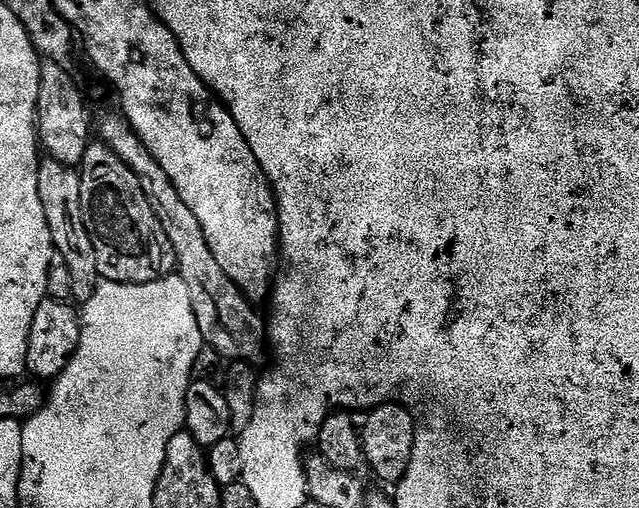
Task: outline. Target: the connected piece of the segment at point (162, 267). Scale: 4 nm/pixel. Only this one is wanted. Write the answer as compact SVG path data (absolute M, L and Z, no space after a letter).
M92 143L87 146L83 164L78 166L81 179L81 211L89 239L93 239L93 251L97 255L97 271L104 281L116 281L126 285L140 285L155 281L159 277L169 277L176 272L175 252L165 235L165 227L153 215L153 208L145 199L137 175L117 156L108 145Z

